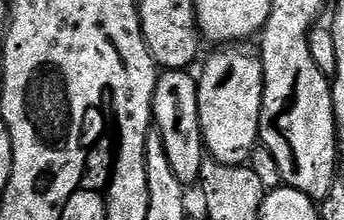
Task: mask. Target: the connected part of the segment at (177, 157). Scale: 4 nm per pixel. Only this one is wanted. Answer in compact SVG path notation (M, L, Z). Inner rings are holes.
M166 69L157 76L152 100L152 119L155 132L162 135L166 147L166 160L178 178L178 183L192 187L199 182L206 150L200 120L198 119L198 81L191 72L183 69Z

